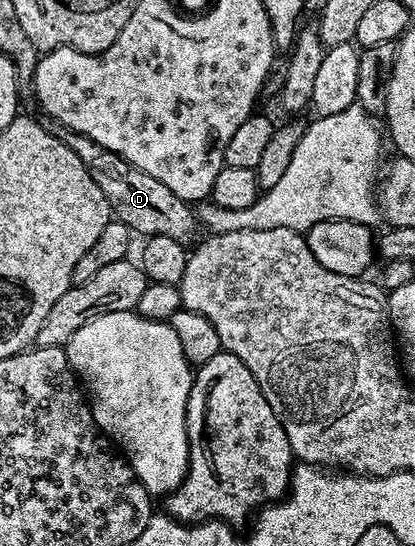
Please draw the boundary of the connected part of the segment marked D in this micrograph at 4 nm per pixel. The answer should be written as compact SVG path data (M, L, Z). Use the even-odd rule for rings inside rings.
M63 131L61 137L68 150L72 150L72 154L76 154L80 162L84 162L88 174L92 174L92 182L100 186L104 198L108 198L113 219L124 222L124 226L128 226L131 233L138 235L139 232L142 238L151 236L176 238L176 242L187 246L193 245L199 239L200 225L197 211L187 201L172 194L172 190L164 186L164 182L152 178L152 174L144 174L144 170L120 158L120 154L112 154L112 150L100 146L100 142L92 142L92 138L84 134Z

